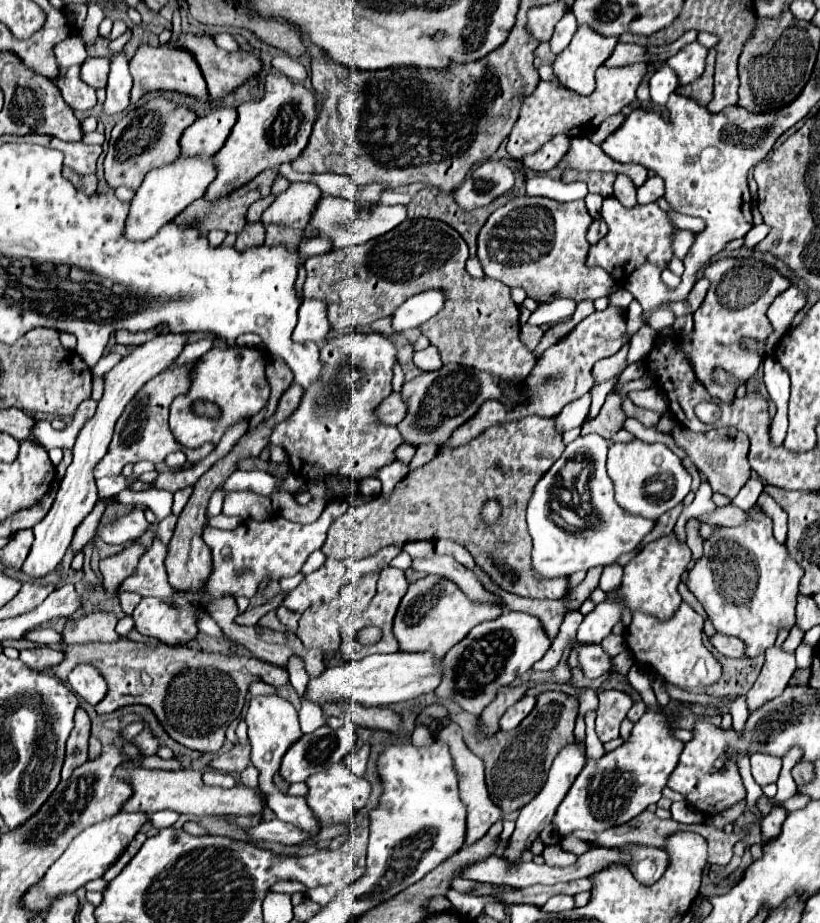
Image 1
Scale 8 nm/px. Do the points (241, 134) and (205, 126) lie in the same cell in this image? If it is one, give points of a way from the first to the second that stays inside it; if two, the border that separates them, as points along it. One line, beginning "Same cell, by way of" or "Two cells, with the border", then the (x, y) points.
Two cells, with the border (213, 157), (224, 146), (224, 143), (226, 142), (228, 135), (230, 135), (232, 129), (234, 128), (234, 125), (236, 124), (236, 107)

